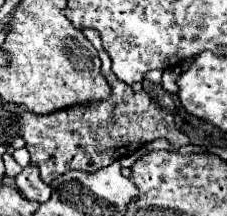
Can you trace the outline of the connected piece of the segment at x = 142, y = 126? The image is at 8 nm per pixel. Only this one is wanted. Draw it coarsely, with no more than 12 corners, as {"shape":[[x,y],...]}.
{"shape":[[111,71],[113,95],[57,115],[19,115],[45,183],[97,171],[155,139],[189,145],[169,111]]}

